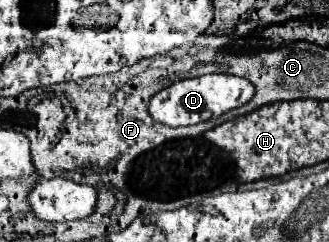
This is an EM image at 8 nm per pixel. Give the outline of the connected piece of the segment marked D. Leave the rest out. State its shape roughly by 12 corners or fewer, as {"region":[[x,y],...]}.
{"region":[[225,73],[181,79],[149,101],[153,121],[195,125],[241,107],[253,85]]}

